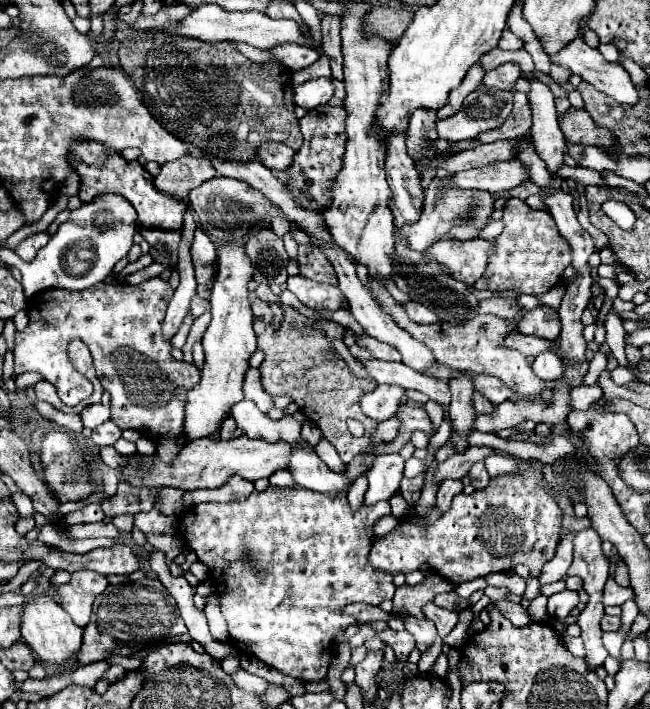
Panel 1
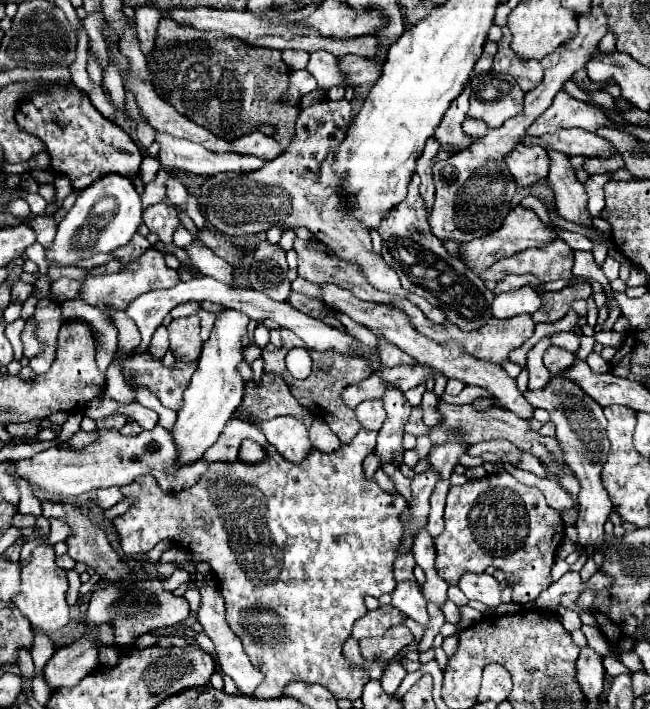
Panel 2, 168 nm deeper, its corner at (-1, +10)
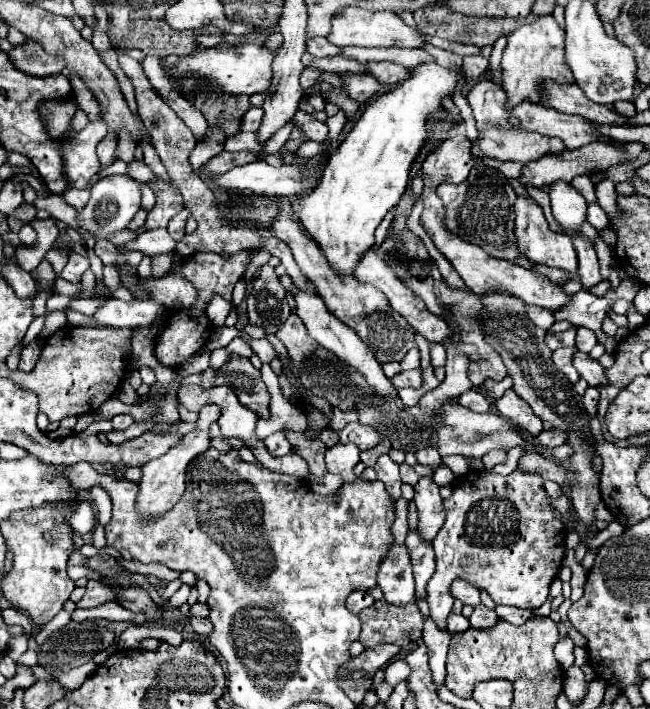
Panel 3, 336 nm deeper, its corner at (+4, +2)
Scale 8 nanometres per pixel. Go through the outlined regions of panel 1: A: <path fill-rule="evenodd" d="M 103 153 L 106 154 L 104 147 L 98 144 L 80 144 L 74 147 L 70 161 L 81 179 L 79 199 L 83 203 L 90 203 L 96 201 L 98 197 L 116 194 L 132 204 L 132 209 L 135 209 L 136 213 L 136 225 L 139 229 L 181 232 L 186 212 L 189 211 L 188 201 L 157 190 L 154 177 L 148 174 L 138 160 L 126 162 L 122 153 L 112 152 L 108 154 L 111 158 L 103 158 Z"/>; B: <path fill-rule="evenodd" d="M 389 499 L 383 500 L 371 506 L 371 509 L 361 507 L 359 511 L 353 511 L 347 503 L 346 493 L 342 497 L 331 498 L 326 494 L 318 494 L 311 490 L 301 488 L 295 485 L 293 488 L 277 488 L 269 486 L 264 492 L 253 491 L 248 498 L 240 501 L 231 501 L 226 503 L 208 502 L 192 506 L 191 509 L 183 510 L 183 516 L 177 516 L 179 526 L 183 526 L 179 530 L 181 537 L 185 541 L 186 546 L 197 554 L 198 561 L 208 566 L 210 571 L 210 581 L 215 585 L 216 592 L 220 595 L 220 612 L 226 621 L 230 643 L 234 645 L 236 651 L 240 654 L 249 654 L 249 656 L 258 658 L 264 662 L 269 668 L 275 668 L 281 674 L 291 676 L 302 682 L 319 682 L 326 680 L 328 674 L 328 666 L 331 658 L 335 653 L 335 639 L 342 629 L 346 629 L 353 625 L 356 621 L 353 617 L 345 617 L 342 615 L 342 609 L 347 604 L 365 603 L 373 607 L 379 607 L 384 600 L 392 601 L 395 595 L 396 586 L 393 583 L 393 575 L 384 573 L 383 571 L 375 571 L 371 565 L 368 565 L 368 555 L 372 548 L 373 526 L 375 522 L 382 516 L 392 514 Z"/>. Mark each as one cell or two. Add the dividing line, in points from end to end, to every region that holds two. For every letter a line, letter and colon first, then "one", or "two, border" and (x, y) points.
A: one
B: one

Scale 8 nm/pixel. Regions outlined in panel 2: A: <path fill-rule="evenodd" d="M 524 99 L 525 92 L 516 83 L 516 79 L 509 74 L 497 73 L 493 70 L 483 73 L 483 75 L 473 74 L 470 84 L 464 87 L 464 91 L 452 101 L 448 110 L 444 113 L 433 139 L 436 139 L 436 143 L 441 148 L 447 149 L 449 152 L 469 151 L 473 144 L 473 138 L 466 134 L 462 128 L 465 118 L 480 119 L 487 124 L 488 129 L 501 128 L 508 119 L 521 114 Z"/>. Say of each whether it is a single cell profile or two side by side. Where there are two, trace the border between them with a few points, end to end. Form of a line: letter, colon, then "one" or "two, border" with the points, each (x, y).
A: two, border (470, 84), (468, 100), (467, 116)

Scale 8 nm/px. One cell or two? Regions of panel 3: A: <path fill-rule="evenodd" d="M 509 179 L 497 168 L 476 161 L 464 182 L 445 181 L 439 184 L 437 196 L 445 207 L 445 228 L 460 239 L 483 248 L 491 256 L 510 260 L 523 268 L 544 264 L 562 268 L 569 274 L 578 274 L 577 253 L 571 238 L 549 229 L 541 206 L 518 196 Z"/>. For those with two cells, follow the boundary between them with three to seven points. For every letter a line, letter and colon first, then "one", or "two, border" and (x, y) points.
A: two, border (518, 196), (513, 205), (513, 233), (518, 250), (533, 264)

